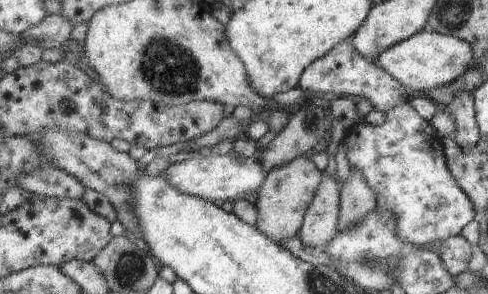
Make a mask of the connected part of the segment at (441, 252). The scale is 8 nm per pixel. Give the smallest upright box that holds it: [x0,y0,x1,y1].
[436,234,472,276]

